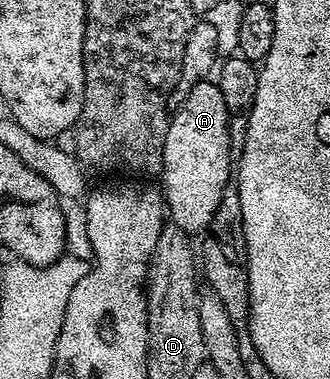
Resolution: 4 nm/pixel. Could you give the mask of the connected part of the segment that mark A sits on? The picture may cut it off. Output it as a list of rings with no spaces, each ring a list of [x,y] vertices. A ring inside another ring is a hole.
[[[216,81],[197,82],[178,110],[172,111],[167,140],[163,144],[163,164],[159,175],[168,217],[186,232],[204,231],[231,186],[229,157],[229,117],[223,92]],[[161,181],[161,182],[160,182]]]

